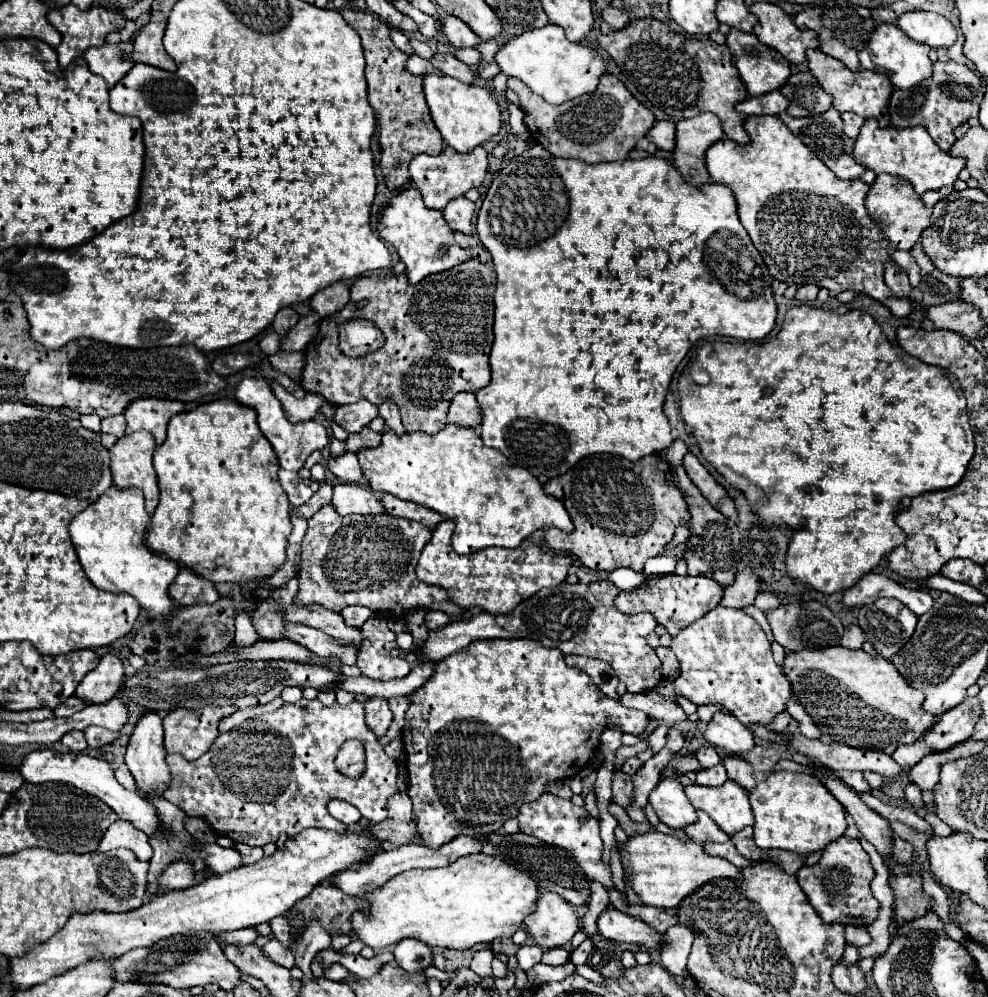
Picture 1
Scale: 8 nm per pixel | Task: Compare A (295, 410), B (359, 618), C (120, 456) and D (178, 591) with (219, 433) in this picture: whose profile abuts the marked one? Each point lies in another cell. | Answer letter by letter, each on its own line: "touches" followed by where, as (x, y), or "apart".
A: apart
B: apart
C: touches (157, 480)
D: touches (197, 574)

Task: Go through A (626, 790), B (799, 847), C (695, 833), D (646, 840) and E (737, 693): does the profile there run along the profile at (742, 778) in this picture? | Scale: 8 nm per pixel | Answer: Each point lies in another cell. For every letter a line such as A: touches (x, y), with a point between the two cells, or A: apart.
A: apart
B: touches (754, 785)
C: apart
D: apart
E: apart

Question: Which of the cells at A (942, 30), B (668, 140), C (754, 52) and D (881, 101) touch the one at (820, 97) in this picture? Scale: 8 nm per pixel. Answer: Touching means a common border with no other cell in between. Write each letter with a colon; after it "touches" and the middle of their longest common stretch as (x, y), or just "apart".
A: apart
B: apart
C: touches (785, 82)
D: touches (822, 87)

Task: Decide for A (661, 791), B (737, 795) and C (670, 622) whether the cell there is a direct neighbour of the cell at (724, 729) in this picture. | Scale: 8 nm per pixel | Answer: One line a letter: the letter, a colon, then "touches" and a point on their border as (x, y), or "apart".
A: apart
B: apart
C: apart

